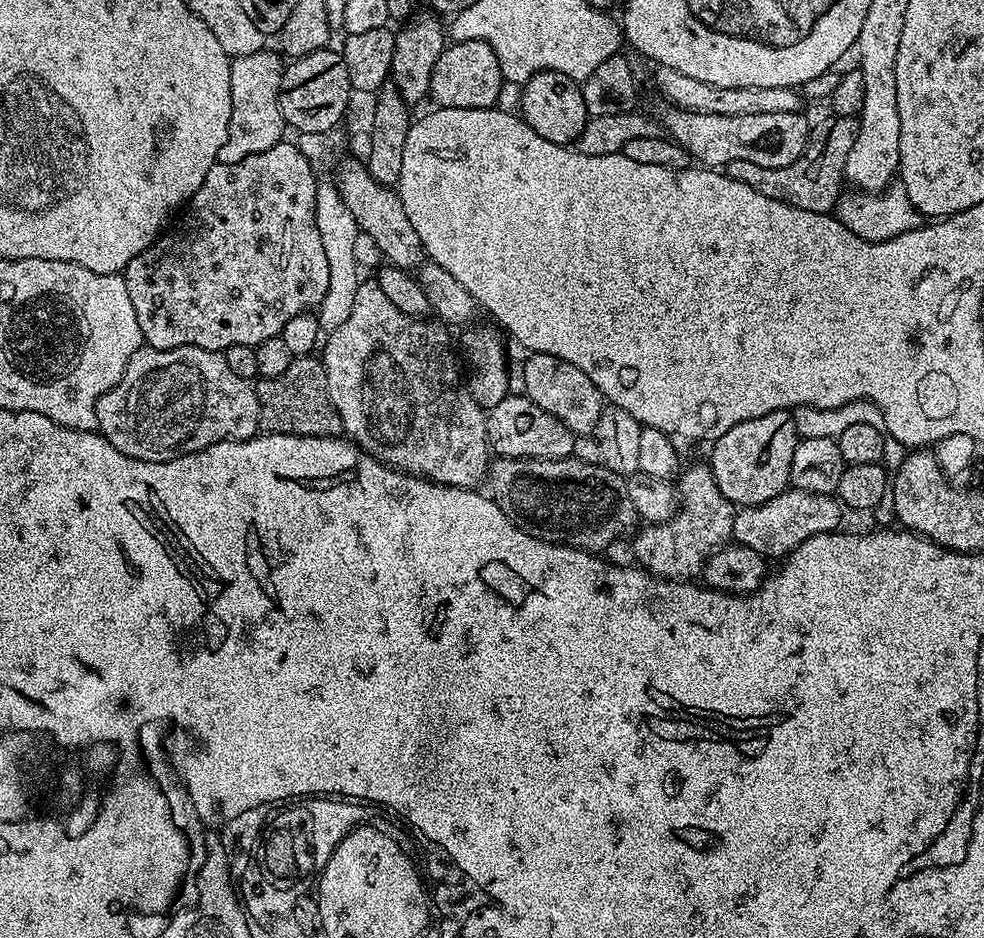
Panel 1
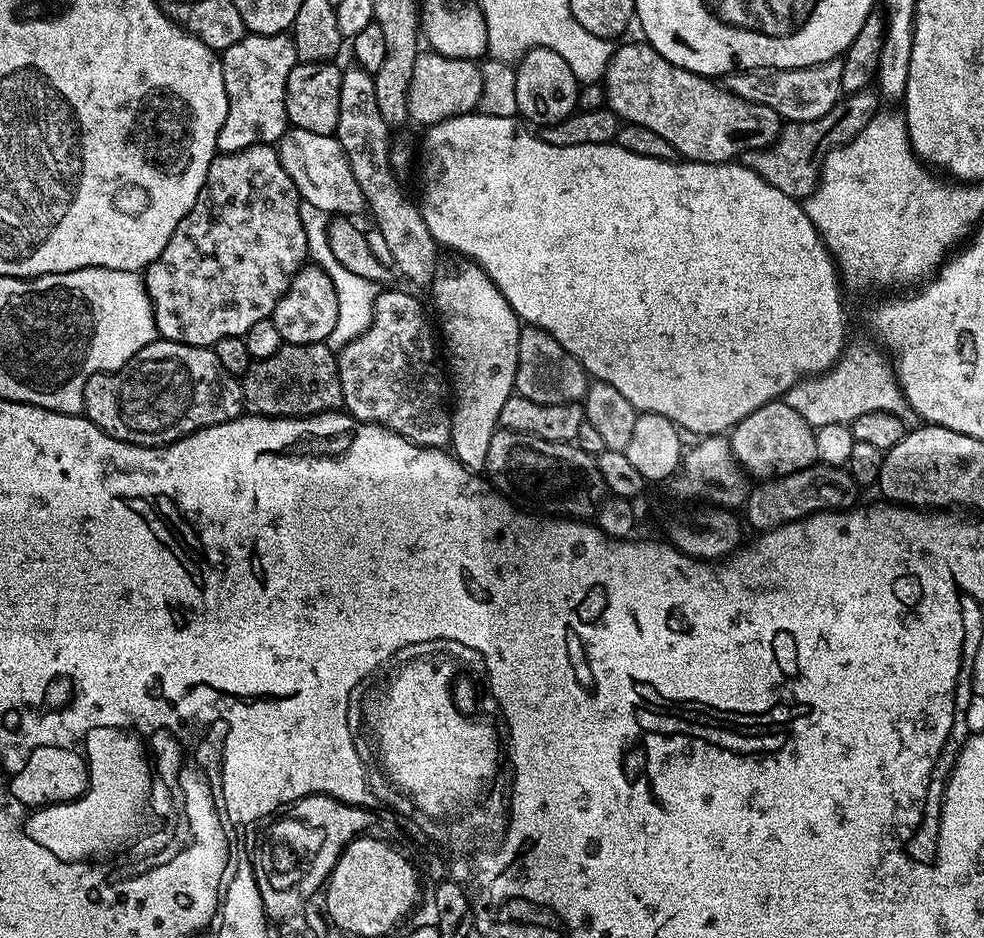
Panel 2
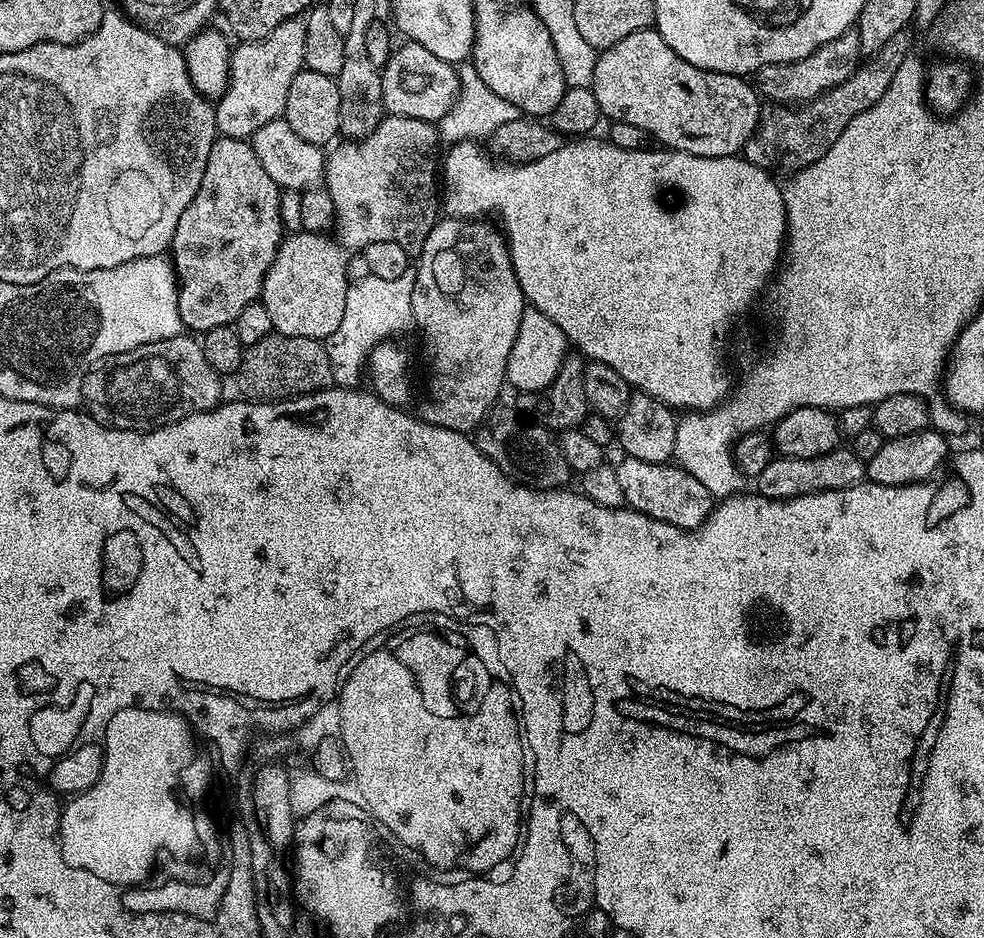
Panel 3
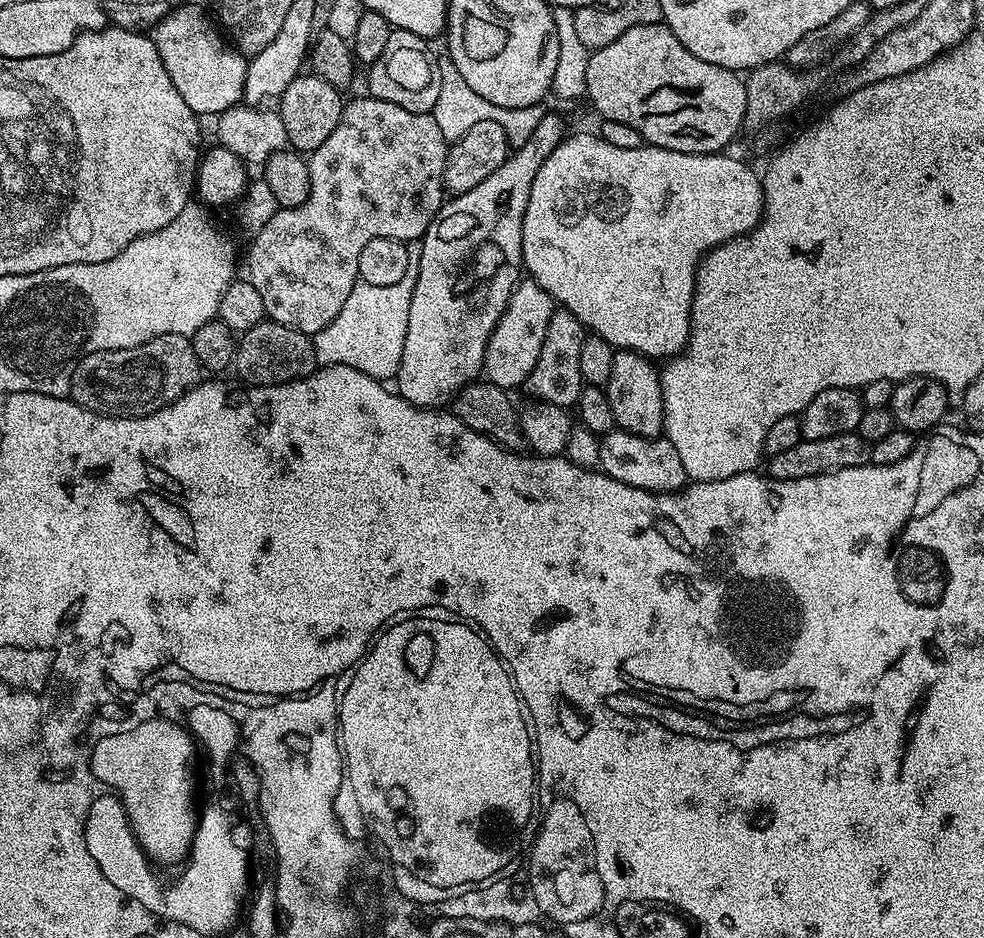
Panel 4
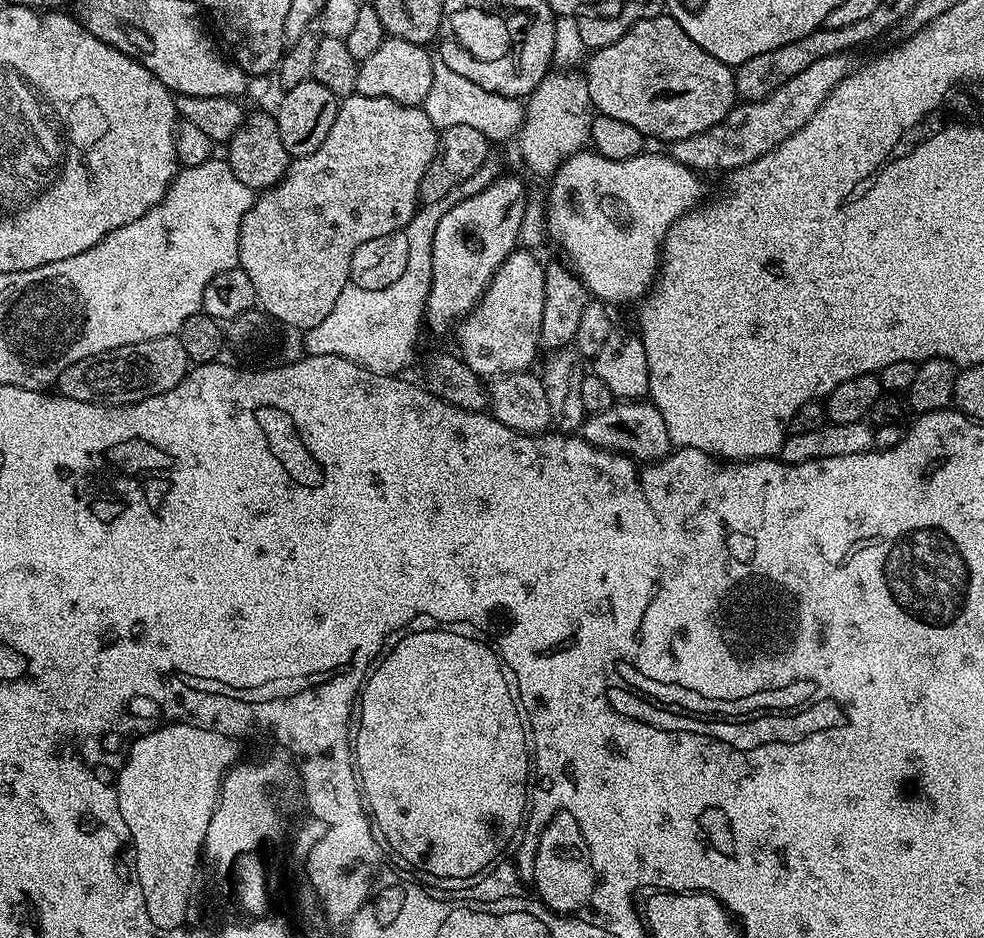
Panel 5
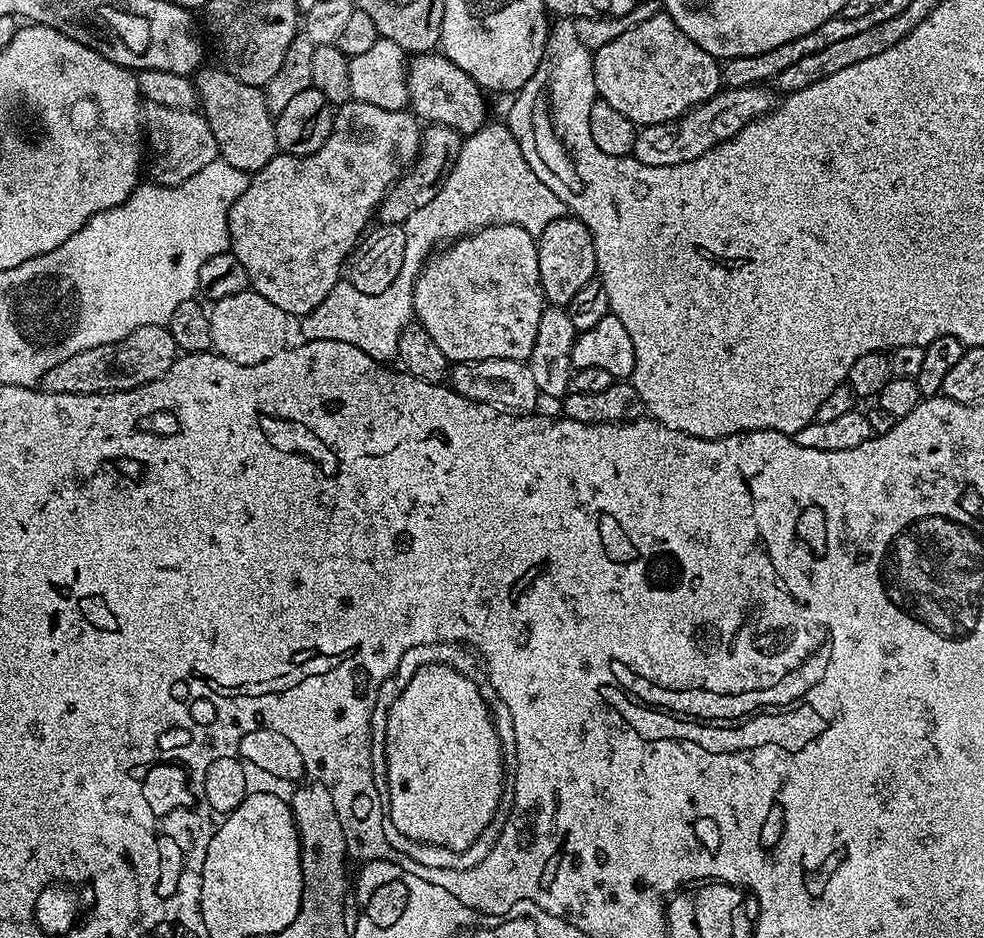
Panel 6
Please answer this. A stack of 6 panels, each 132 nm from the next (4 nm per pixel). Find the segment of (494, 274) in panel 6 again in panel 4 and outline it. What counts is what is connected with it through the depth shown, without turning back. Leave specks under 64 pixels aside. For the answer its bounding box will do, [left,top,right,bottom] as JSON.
[483,278,553,390]

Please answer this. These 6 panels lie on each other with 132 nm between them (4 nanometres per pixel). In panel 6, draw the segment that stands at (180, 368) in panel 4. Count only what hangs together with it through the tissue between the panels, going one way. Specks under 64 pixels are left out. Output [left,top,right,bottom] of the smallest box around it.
[39,325,178,394]

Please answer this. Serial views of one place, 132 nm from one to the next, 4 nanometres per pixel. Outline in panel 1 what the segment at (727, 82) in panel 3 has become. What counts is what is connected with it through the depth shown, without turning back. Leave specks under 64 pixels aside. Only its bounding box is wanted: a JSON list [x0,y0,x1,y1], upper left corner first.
[662,106,810,168]

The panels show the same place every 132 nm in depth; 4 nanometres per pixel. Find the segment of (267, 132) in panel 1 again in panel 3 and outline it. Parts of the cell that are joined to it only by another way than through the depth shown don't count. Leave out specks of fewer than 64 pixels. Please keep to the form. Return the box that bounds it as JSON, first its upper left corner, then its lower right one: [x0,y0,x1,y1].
[215,16,306,140]

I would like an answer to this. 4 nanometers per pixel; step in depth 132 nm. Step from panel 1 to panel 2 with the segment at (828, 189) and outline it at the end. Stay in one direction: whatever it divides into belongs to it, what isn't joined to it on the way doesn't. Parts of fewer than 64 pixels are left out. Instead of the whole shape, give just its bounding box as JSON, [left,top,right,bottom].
[742,87,881,202]

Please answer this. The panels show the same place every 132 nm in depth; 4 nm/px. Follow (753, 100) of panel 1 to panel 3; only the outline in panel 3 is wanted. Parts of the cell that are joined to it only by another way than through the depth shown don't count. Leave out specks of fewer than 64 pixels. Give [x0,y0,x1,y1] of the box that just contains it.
[754,30,862,106]

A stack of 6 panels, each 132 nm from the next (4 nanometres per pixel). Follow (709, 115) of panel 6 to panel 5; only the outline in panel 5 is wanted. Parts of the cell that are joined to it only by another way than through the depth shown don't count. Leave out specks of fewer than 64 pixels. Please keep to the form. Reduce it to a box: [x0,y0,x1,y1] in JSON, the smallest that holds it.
[670,52,858,174]

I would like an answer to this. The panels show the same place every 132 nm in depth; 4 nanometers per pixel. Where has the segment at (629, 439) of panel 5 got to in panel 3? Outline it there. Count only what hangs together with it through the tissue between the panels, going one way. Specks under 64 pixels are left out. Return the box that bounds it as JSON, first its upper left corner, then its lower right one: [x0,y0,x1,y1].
[615,456,714,530]

